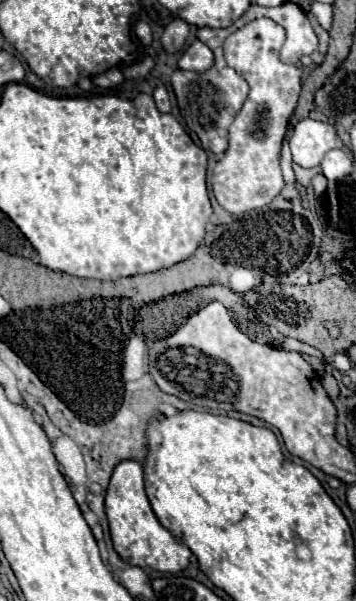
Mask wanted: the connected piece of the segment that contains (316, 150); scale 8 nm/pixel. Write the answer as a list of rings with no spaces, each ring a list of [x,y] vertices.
[[[303,119],[293,127],[289,145],[291,145],[293,161],[297,165],[317,167],[325,157],[325,153],[337,145],[337,133],[329,123]]]

